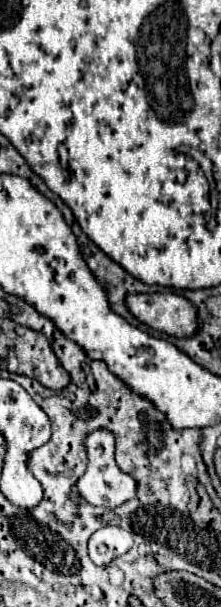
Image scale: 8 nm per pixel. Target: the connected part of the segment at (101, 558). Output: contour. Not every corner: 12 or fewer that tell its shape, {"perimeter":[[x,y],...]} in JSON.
{"perimeter":[[107,524],[89,538],[89,558],[105,566],[133,546],[127,530]]}

